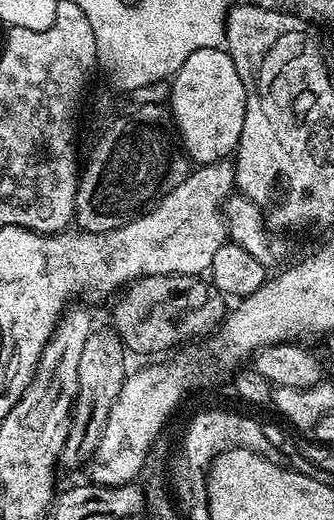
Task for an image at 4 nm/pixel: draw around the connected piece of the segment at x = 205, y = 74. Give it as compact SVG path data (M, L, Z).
M206 48L205 50L197 50L193 54L189 54L189 58L181 66L181 70L176 72L169 84L169 107L173 117L173 123L177 129L177 135L181 141L182 147L185 149L188 157L196 165L213 164L216 160L226 160L239 147L239 139L241 138L241 130L245 126L245 102L247 95L245 94L245 86L241 82L241 78L237 74L237 66L233 66L231 55L223 48Z

